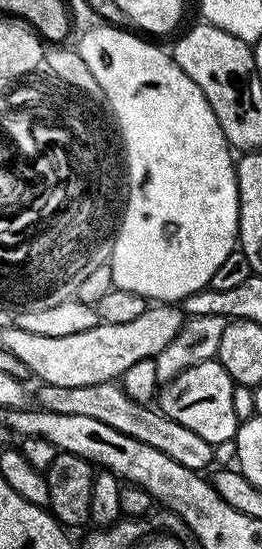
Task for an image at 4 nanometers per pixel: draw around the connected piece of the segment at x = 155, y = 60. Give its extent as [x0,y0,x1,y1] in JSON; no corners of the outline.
[77,26,239,302]

